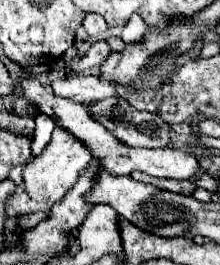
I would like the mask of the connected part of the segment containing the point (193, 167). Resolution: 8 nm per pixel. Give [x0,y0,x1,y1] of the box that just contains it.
[20,79,198,179]

